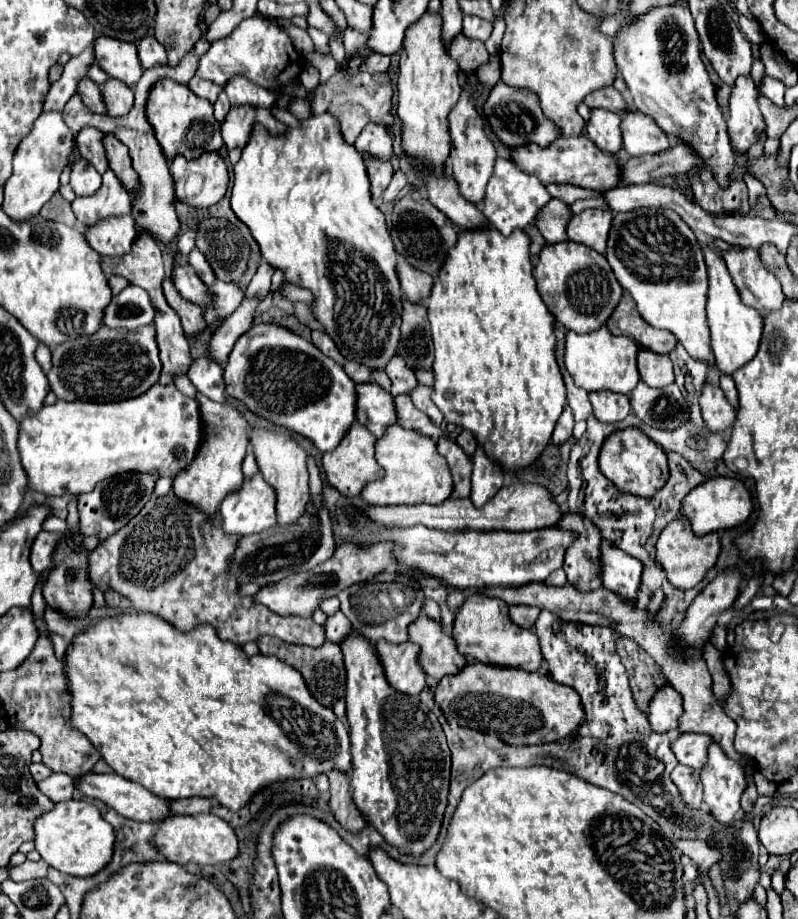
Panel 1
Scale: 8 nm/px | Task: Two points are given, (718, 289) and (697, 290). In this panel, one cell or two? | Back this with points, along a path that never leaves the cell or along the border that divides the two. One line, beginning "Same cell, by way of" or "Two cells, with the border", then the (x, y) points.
Two cells, with the border (702, 248), (704, 262), (708, 271), (709, 286), (706, 316), (711, 332), (711, 347), (715, 356), (716, 368)

